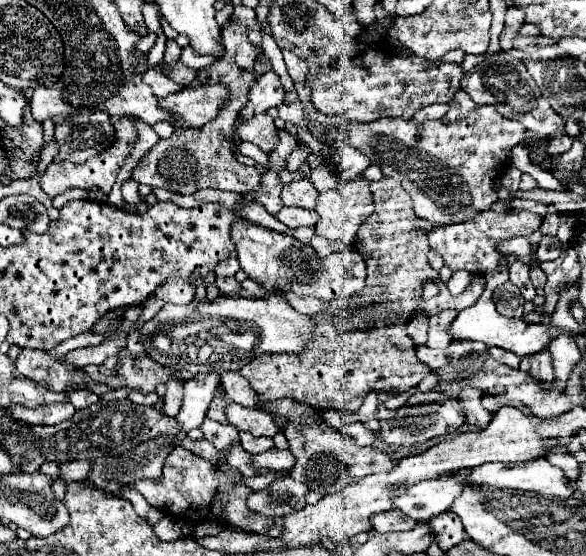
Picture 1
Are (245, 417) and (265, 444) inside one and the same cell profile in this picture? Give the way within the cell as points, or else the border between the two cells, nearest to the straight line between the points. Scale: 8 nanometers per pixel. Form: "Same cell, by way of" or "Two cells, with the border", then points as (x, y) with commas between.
Two cells, with the border (239, 431), (249, 432), (250, 434), (252, 434), (252, 436), (255, 437), (268, 437), (272, 439)

